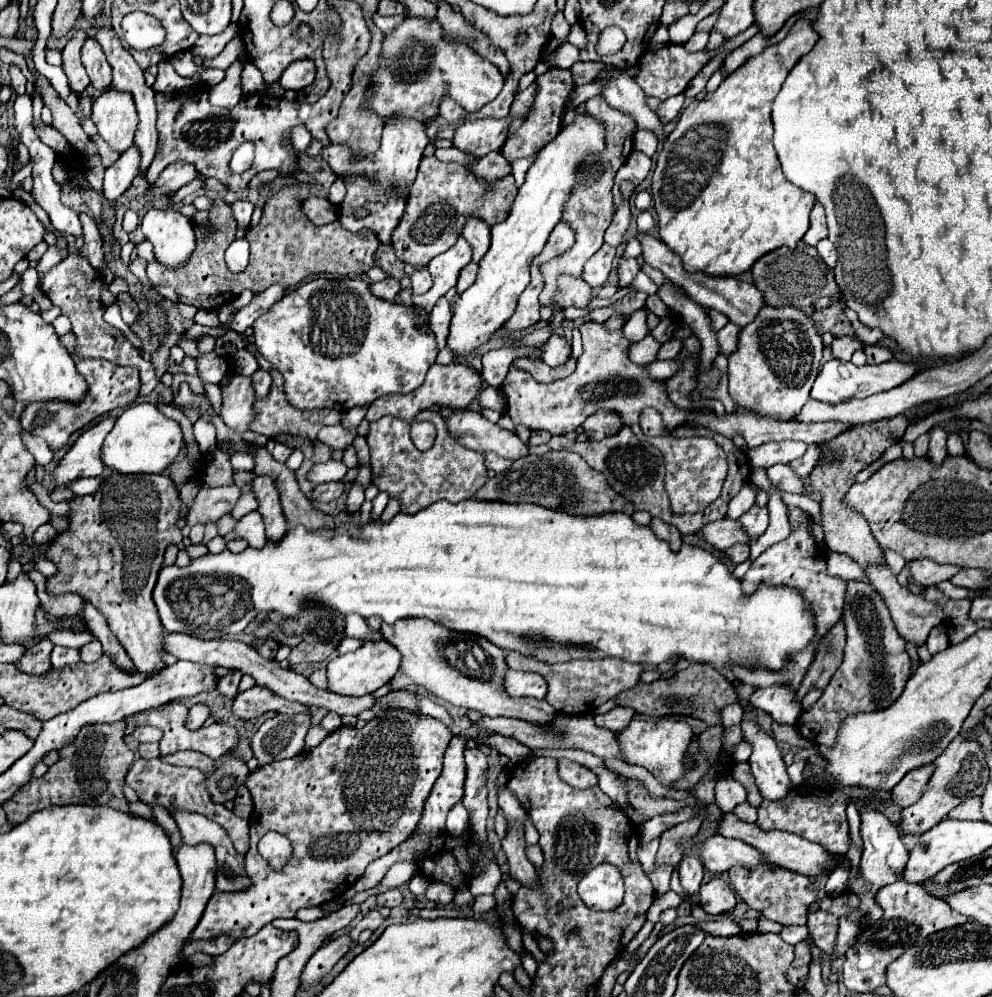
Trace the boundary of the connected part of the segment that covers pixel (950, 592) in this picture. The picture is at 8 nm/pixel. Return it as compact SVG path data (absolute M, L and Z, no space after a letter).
M951 581L939 583L939 585L937 585L937 589L939 589L941 593L945 593L949 599L971 599L971 597L973 597L969 589L961 589L961 587L953 585Z

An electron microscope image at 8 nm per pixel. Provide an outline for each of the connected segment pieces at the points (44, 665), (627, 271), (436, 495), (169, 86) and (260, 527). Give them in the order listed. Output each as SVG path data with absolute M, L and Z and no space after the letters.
M51 641L37 643L37 647L27 649L25 659L21 659L21 663L17 663L17 667L21 671L31 673L31 675L45 675L51 669L51 663L49 663L51 651L53 651L53 643Z
M619 259L619 287L629 287L635 275L641 271L637 259Z
M421 411L419 421L431 421L437 427L435 445L429 451L419 451L413 445L409 437L409 423L397 417L381 417L379 421L371 423L367 443L371 449L373 483L391 497L401 499L403 513L417 513L419 509L425 509L441 499L451 503L471 499L473 493L489 479L483 455L463 447L457 439L453 439L453 435L447 431L445 419L439 413Z
M165 59L165 61L159 61L157 67L159 67L159 73L157 73L157 81L155 81L155 85L153 85L155 91L175 91L175 87L183 89L183 87L193 85L193 83L199 81L197 77L193 77L193 79L179 77L167 59Z
M251 511L247 515L243 515L241 519L235 521L233 533L243 537L251 547L263 547L267 537L265 537L265 525L263 519L259 515L259 511Z

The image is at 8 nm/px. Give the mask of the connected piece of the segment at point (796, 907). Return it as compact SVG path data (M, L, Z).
M775 865L767 867L733 867L729 869L729 883L735 889L735 893L753 909L761 911L767 919L781 925L805 925L807 923L807 907L815 901L817 887L801 873L787 871Z

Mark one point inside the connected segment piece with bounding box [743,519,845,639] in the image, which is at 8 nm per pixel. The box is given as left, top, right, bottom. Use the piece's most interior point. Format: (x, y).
(798, 561)

